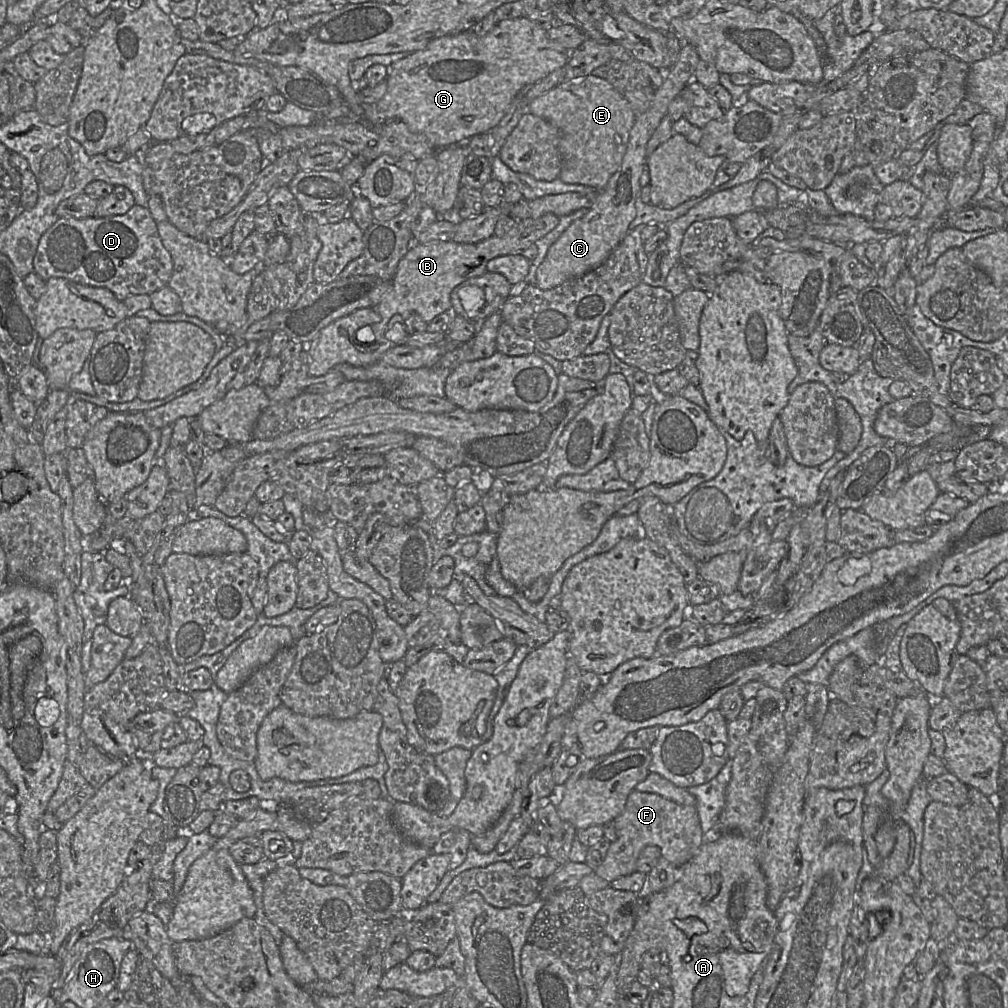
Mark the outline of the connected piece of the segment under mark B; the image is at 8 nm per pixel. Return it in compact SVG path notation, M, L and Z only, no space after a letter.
M548 213L537 219L527 218L518 221L517 226L502 237L493 235L474 244L454 241L432 241L426 244L413 242L397 266L395 275L391 279L391 287L383 295L379 304L371 307L382 318L380 323L371 325L375 336L378 337L382 334L383 325L387 324L394 314L399 314L406 319L416 313L429 323L437 315L451 310L450 295L455 287L470 278L486 273L487 263L491 259L521 253L522 250L556 228L559 222L560 217Z

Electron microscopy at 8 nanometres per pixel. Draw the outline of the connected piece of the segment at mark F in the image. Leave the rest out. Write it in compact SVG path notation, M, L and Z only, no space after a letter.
M633 790L624 811L613 820L617 840L594 872L609 883L636 871L636 862L646 846L657 846L662 856L676 867L684 866L705 842L705 834L695 806L681 805L661 795Z

